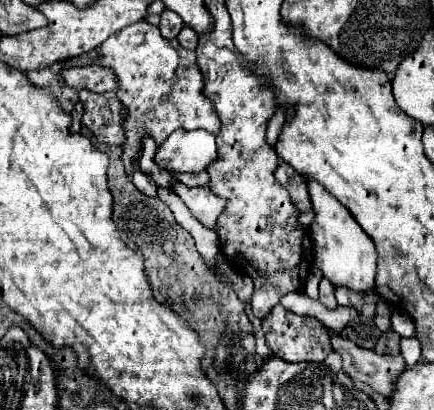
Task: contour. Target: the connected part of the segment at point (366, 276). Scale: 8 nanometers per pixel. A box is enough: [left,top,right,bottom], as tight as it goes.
[307,180,377,292]

